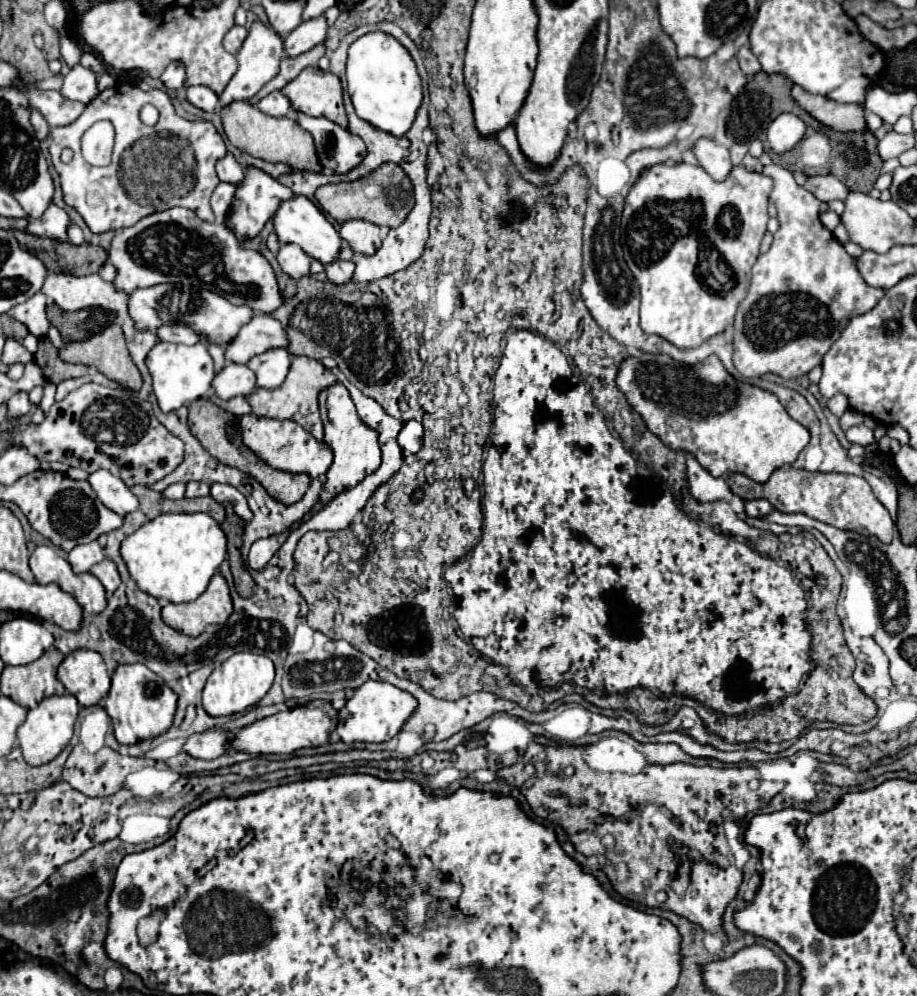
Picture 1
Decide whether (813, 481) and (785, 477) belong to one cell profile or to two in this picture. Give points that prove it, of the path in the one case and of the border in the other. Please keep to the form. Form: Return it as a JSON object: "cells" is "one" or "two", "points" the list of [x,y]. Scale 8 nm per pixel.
{"cells":"one","points":[[799,474]]}

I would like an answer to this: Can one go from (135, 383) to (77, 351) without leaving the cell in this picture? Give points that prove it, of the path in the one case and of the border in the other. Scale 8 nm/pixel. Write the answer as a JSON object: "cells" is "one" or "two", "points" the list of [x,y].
{"cells":"one","points":[[106,366]]}

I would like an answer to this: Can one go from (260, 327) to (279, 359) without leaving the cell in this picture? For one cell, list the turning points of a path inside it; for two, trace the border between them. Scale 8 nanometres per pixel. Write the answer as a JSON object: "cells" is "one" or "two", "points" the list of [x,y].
{"cells":"two","points":[[247,365],[251,358],[254,358],[259,354],[263,354],[263,352],[268,352],[269,350],[274,349],[288,350]]}

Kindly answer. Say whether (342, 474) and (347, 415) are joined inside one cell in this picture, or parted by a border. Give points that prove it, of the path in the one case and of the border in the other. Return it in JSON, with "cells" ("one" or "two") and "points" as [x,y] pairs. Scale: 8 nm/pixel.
{"cells":"one","points":[[342,445]]}

